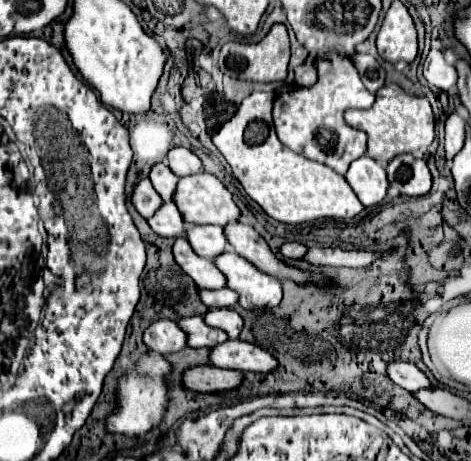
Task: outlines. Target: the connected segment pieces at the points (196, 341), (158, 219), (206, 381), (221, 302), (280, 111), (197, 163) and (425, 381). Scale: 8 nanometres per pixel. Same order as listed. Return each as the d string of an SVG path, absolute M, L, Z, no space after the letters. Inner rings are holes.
M202 315L196 317L184 317L178 321L178 325L188 333L188 345L190 347L216 347L224 341L228 341L228 335L220 329L214 329L210 325L206 325Z
M164 203L150 219L148 225L162 237L182 237L186 235L186 223L182 213L174 203Z
M198 365L184 373L184 385L198 393L218 393L240 387L244 375L232 369L220 369L214 365Z
M224 287L224 289L218 289L218 291L202 289L200 299L208 307L236 307L238 305L238 293L230 287Z
M326 55L316 61L318 81L312 87L296 87L278 93L274 99L274 127L278 139L292 151L332 167L346 175L350 163L366 155L366 133L350 127L344 121L344 111L350 107L366 109L374 103L374 95L364 87L350 57Z
M176 147L168 153L168 167L178 175L178 177L184 177L184 175L194 175L194 173L200 173L202 171L202 161L196 153L192 153L190 149L186 147Z
M400 361L400 363L388 365L388 377L396 385L400 385L406 391L412 391L412 393L416 393L420 389L432 389L434 387L430 383L430 379L416 365L412 365L412 363L402 363Z

